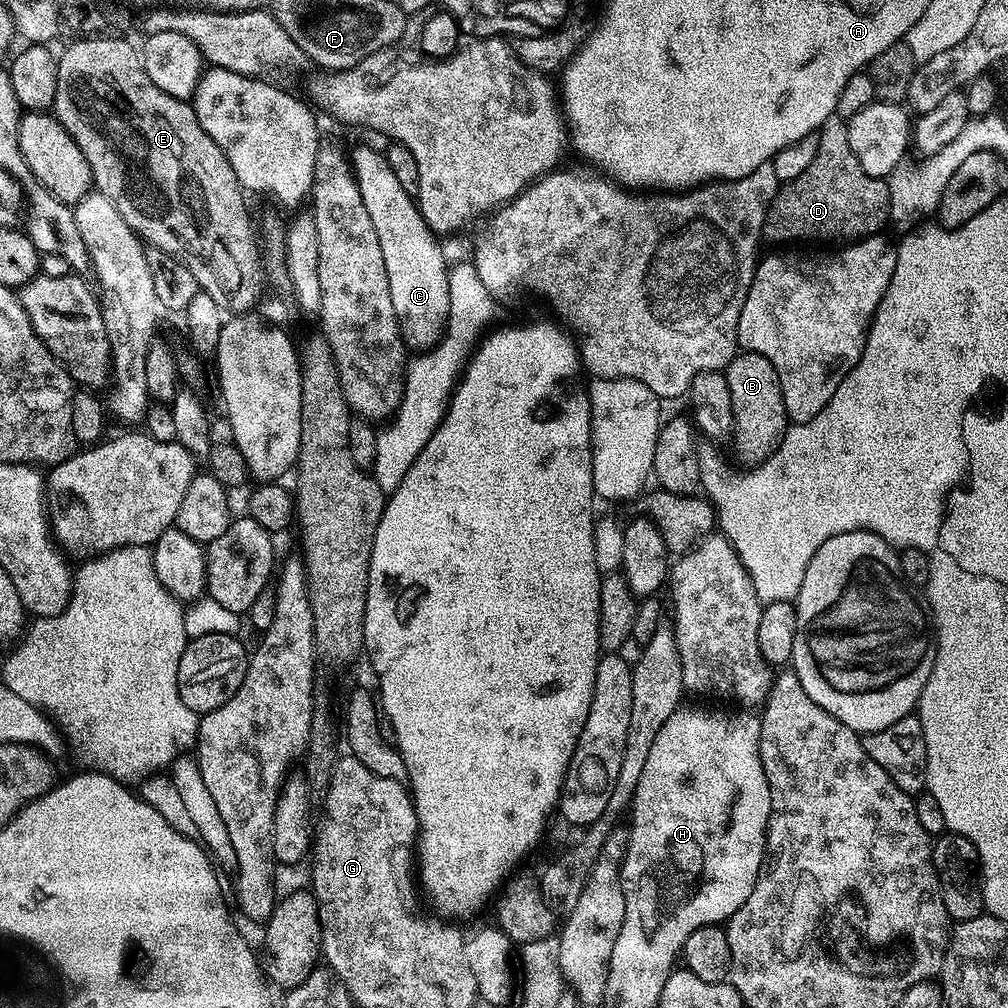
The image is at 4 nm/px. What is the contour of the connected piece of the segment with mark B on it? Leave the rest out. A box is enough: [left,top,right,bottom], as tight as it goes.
[724,350,790,466]

